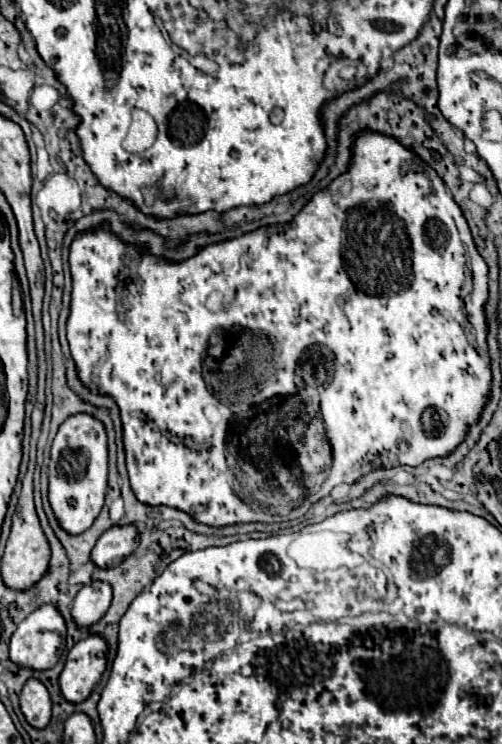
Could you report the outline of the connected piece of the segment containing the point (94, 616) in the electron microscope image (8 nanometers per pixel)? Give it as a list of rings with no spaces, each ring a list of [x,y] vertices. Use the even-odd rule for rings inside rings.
[[[91,581],[89,585],[83,585],[77,597],[73,599],[73,619],[79,627],[91,627],[97,623],[111,605],[111,585],[105,581]]]

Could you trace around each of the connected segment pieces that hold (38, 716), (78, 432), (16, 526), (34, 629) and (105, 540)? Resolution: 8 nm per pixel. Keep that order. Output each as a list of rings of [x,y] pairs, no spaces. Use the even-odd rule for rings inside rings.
[[[29,679],[21,691],[21,711],[25,719],[37,727],[47,727],[51,719],[51,697],[47,687],[39,679]]]
[[[89,413],[69,415],[53,439],[49,463],[49,503],[61,527],[71,535],[87,531],[103,507],[107,489],[107,451],[105,427]]]
[[[31,465],[27,475],[23,477],[23,491],[19,497],[13,527],[11,527],[11,533],[9,533],[9,539],[5,545],[5,553],[3,553],[3,565],[1,565],[3,581],[7,583],[7,587],[19,589],[19,591],[35,585],[43,577],[43,573],[47,571],[49,555],[51,555],[51,549],[49,549],[47,537],[41,529],[39,517],[35,513],[35,505],[33,505],[33,465]]]
[[[45,603],[45,605],[37,607],[23,623],[19,623],[17,631],[11,637],[9,653],[11,653],[13,663],[19,663],[21,667],[31,667],[31,669],[53,667],[59,661],[57,651],[63,643],[65,633],[67,633],[67,625],[55,603]]]
[[[113,525],[107,529],[91,553],[91,561],[97,567],[117,567],[139,545],[137,525]]]

